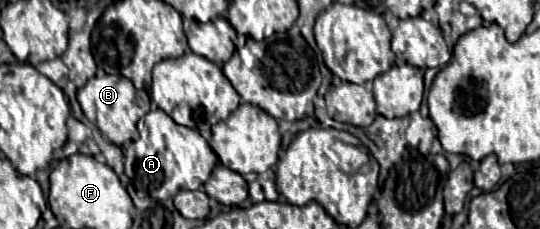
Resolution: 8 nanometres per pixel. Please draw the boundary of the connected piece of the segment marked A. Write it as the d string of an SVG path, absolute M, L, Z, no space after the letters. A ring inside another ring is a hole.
M153 109L137 123L139 139L124 151L124 171L153 199L171 199L177 191L199 189L217 165L217 155L197 129L177 125L165 111Z

